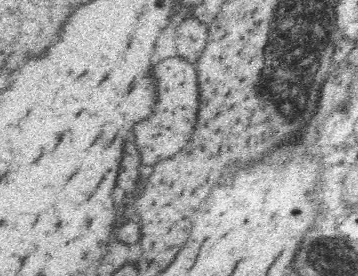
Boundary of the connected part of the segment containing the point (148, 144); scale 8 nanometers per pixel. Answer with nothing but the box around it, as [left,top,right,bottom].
[133,57,199,165]

